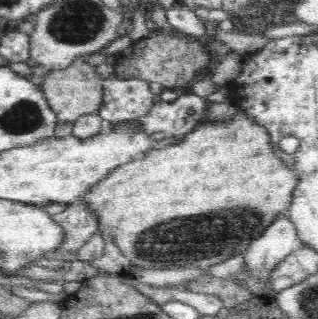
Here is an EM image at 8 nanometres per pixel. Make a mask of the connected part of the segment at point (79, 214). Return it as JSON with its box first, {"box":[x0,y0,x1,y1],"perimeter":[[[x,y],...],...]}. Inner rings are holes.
{"box":[52,201,100,252],"perimeter":[[[74,201],[68,204],[64,212],[54,214],[52,221],[62,227],[64,242],[60,244],[60,250],[77,252],[90,238],[98,232],[100,221],[98,217],[88,209],[88,205]]]}

